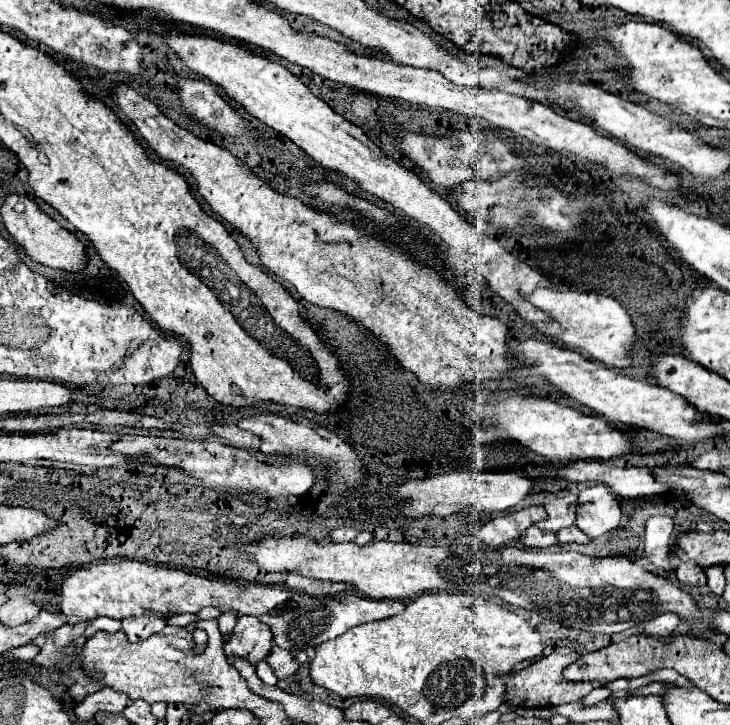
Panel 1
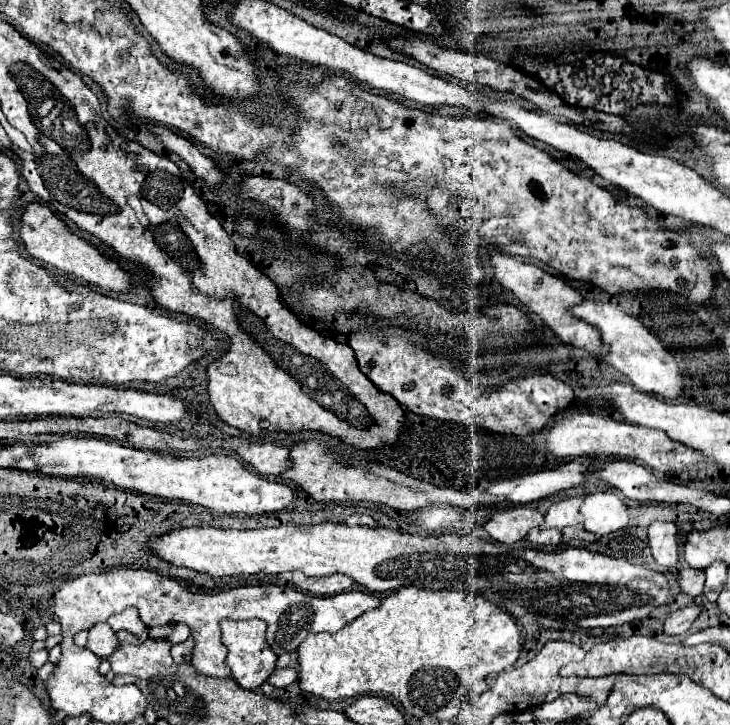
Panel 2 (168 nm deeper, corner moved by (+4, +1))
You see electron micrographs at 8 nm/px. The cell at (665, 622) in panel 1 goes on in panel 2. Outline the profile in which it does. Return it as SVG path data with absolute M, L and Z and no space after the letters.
M689 606L689 608L681 608L681 610L671 612L665 618L665 622L663 622L663 632L667 636L681 636L681 634L685 634L699 612L701 612L699 606Z

